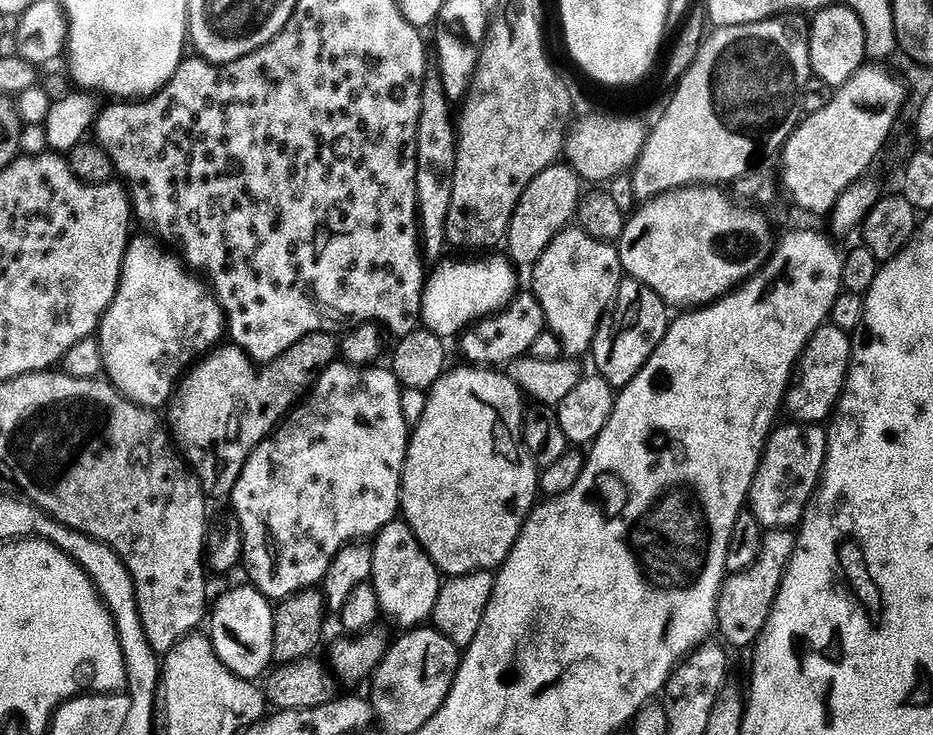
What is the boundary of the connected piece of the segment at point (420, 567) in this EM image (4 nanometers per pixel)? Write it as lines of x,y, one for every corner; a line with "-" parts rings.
403,519
387,524
374,537
372,550
372,578
370,585
377,594
381,613
390,616
400,630
419,628
431,621
432,611
438,602
442,573
429,558
420,539

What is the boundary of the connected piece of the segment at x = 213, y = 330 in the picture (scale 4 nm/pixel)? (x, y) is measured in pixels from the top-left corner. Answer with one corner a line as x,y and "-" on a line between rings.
133,235
128,241
124,262
120,265
120,285
112,305
100,319
98,343
100,357
104,360
102,372
112,387
143,408
160,410
163,404
165,407
171,401
185,373
225,339
226,317
211,287
177,257
176,261
170,253
163,252
156,236
145,235

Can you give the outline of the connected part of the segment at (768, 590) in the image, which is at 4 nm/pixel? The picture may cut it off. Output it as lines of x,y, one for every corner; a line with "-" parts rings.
769,529
761,539
760,554
755,563
725,580
717,608
717,629
730,645
750,648
766,629
796,545
797,535
791,529

